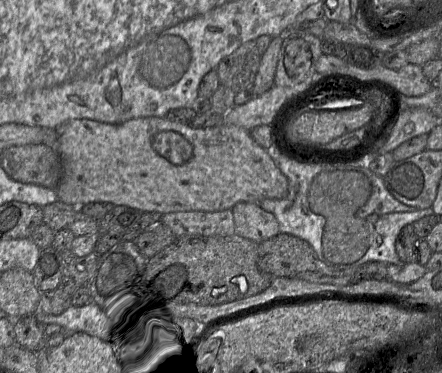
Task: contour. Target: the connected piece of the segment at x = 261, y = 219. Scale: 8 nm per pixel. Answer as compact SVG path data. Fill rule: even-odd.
M240 202L231 210L237 235L259 244L280 233L276 217L257 203Z

